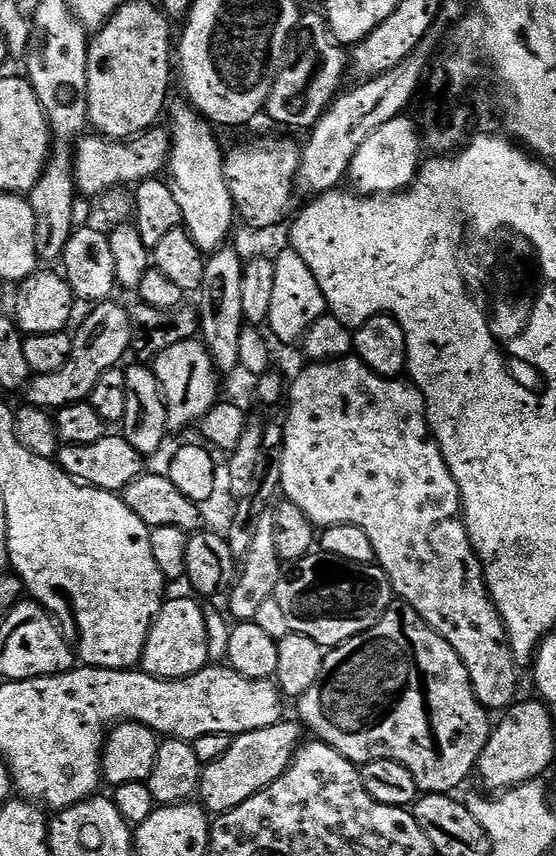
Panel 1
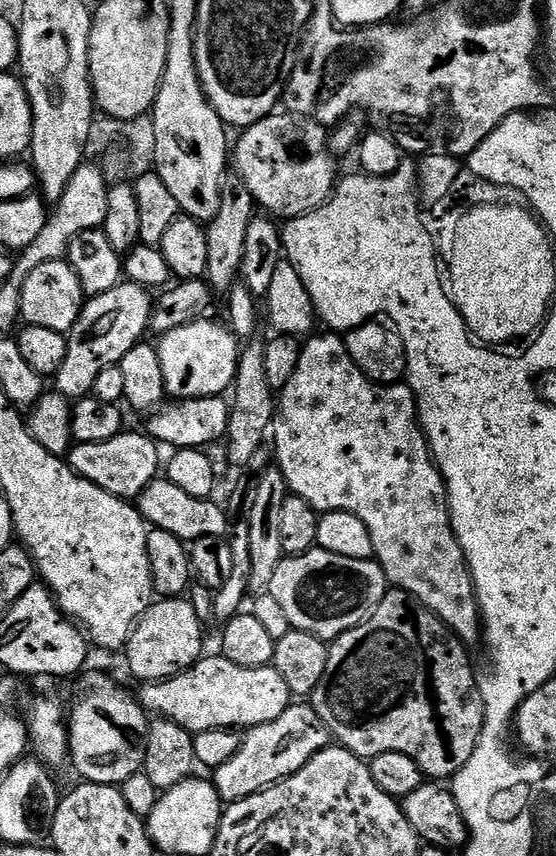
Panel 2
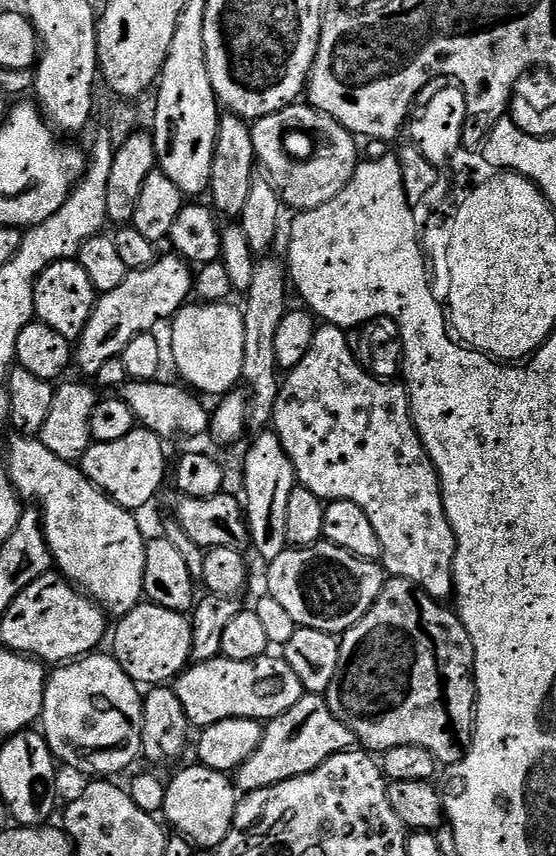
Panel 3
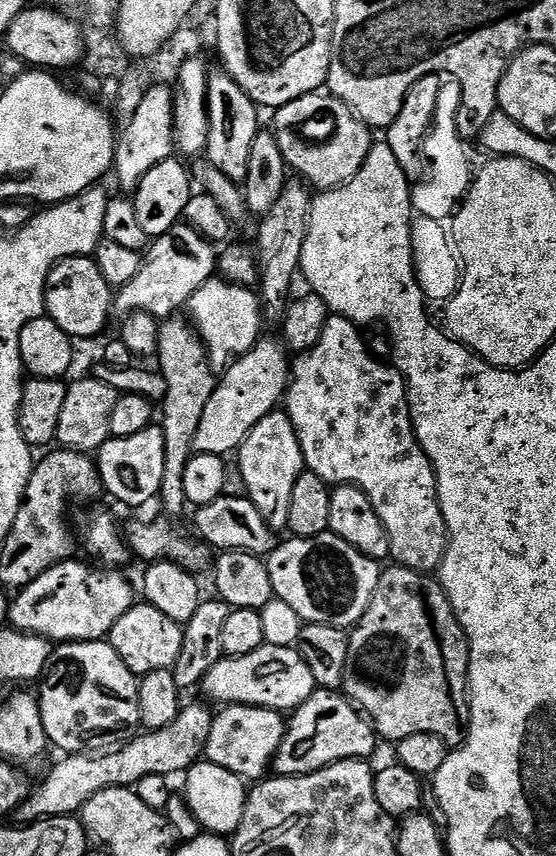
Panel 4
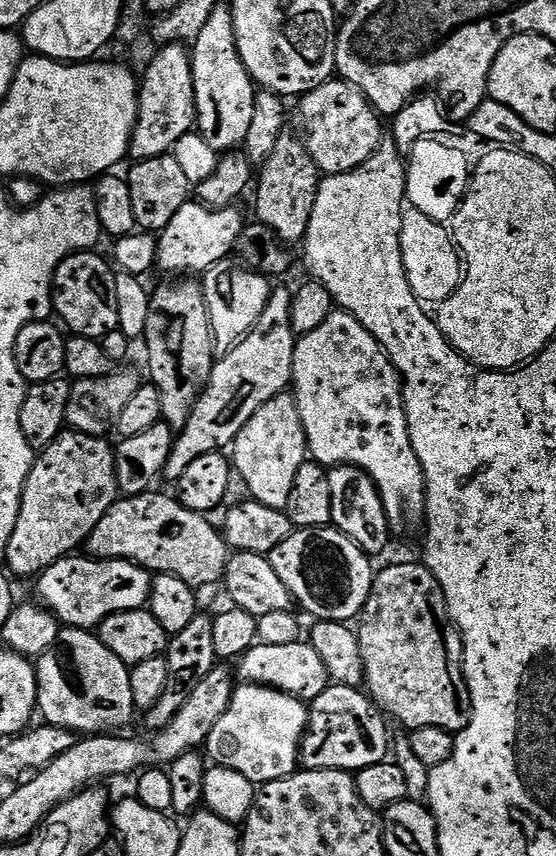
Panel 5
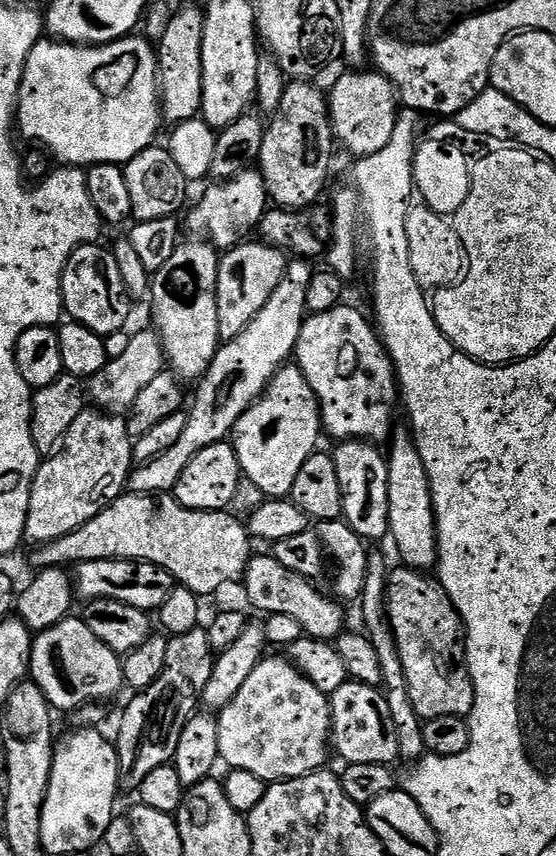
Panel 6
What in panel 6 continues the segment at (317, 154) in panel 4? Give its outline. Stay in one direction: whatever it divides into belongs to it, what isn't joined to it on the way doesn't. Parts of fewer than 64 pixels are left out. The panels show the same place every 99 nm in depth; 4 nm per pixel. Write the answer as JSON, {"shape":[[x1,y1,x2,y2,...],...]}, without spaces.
{"shape":[[348,70,345,76,340,76,333,86,328,97,328,119,332,122,333,137,348,152,353,152,353,157,363,158,370,154,378,154,386,142,390,142,390,134,394,134,396,117,398,115,398,97,396,87,387,80,381,72,375,70]]}

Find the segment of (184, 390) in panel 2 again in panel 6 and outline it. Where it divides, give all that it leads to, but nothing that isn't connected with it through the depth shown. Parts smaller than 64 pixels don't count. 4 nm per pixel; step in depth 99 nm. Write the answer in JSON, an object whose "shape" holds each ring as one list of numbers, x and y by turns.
{"shape":[[245,242,227,249,220,257,218,266,218,330,221,341,232,340,266,306,270,294,274,294,274,286,282,282,282,274,286,270,289,257,280,249,263,242]]}

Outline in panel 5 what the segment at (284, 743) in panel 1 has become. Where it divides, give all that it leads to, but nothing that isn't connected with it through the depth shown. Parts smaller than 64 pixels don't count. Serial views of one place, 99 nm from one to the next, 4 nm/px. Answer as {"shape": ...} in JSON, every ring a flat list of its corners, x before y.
{"shape":[[332,684,318,698,311,701,308,710,308,729,300,743,300,764,313,773,318,770,338,770,339,772,357,773,366,766,383,764,390,756,389,721,385,713,377,708,375,700,360,688,351,688,341,684]]}

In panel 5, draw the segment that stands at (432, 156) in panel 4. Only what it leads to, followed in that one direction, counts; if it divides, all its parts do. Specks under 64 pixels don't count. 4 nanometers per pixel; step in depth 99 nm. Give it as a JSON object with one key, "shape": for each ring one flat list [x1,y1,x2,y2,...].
{"shape":[[435,137,424,138,413,146,408,153,405,176,407,203,430,218,447,223,455,216,464,197,471,179,472,166,465,154,458,148,442,143]]}

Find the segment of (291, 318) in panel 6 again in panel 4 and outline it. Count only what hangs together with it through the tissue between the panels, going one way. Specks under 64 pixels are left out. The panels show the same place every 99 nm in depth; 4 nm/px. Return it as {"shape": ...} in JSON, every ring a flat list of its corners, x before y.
{"shape":[[261,338,257,340,256,345,246,355,237,356,227,368,223,369,214,394,210,394,210,402,206,402,206,410,202,413,202,422,198,422,198,434,194,434,193,453,201,452,222,457,227,457,228,452,235,453,250,434,250,430,254,426,258,426,258,422,262,422,262,418,277,411,279,404,276,403,279,400,281,403,285,399,289,383,290,356,283,343,279,339]]}

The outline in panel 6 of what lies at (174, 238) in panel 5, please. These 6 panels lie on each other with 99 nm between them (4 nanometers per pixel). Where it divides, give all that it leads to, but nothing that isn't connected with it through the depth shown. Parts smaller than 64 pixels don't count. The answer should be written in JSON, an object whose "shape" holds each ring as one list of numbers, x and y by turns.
{"shape":[[249,170,229,180,222,180,211,185,204,192,204,197,192,208,186,220,193,237,203,238,217,250,227,250,245,243,248,236,260,227,260,220,270,207,266,182,259,170]]}

